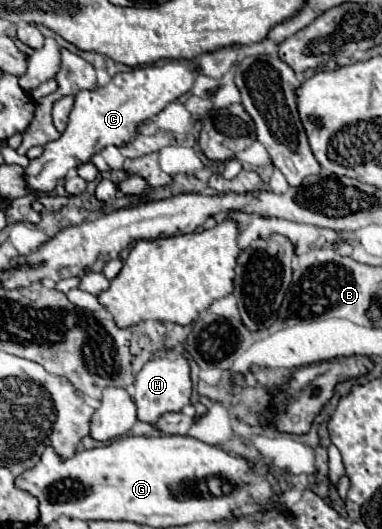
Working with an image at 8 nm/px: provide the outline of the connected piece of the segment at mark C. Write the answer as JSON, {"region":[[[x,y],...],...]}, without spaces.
{"region":[[[172,60],[158,66],[118,72],[108,86],[100,86],[96,90],[82,90],[76,96],[66,132],[58,140],[46,144],[44,154],[28,164],[26,180],[30,190],[50,192],[54,190],[56,182],[68,174],[68,170],[88,162],[92,154],[98,154],[110,144],[128,144],[134,138],[136,128],[146,118],[158,114],[166,104],[186,94],[194,86],[196,76],[198,70],[192,66],[192,60]]]}

